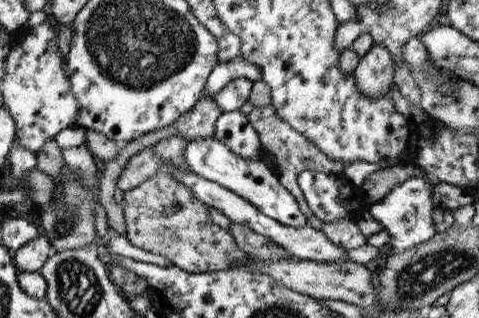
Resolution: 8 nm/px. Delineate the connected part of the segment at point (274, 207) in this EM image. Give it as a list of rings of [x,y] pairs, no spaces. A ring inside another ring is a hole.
[[[214,135],[211,138],[195,139],[189,141],[183,147],[183,160],[189,166],[189,171],[205,180],[215,182],[231,190],[247,200],[259,212],[263,213],[275,221],[291,226],[293,228],[303,227],[307,224],[303,213],[297,206],[295,197],[292,197],[285,187],[279,184],[273,171],[267,167],[261,160],[245,160],[233,154],[225,142],[219,142],[219,138]]]

